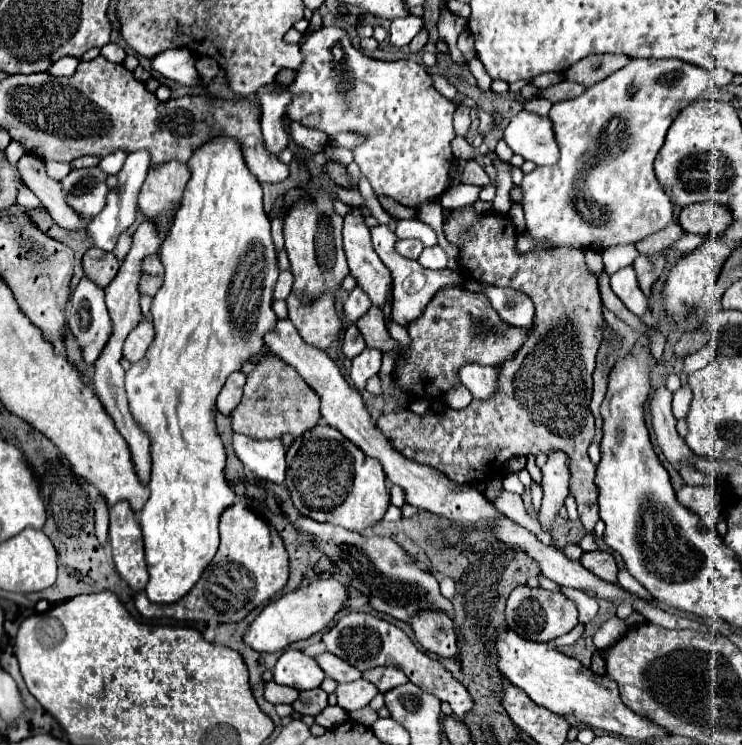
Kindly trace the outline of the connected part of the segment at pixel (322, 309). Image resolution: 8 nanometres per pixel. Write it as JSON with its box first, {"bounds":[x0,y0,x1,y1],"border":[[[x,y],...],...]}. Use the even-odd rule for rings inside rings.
{"bounds":[286,295,342,349],"border":[[[290,295],[286,303],[288,319],[302,339],[318,349],[326,349],[342,329],[342,321],[334,311],[334,299],[328,295],[316,299],[312,305],[302,305],[296,295]]]}

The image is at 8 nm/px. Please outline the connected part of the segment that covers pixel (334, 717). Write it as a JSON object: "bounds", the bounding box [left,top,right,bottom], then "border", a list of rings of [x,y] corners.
{"bounds":[316,705,348,729],"border":[[[338,705],[336,707],[326,707],[322,713],[316,715],[316,723],[326,727],[326,729],[332,729],[332,727],[344,723],[346,719],[348,719],[348,713]]]}

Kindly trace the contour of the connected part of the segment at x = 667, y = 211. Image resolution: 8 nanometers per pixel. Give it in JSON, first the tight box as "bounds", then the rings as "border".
{"bounds":[522,59,710,251],"border":[[[630,59],[630,63],[612,73],[610,77],[606,77],[604,81],[588,87],[580,97],[576,99],[568,99],[568,101],[560,101],[560,103],[554,103],[548,117],[552,119],[552,125],[554,125],[554,131],[556,131],[556,141],[558,141],[558,147],[560,147],[560,161],[552,167],[546,167],[546,169],[534,169],[532,173],[524,175],[522,179],[522,205],[524,205],[524,213],[526,213],[526,235],[530,235],[536,243],[534,251],[540,251],[540,249],[548,249],[548,247],[576,247],[576,249],[606,249],[606,247],[612,247],[612,245],[634,245],[642,239],[646,239],[648,235],[668,227],[672,221],[674,221],[674,207],[668,199],[668,195],[664,193],[662,185],[658,183],[656,175],[654,175],[654,159],[660,151],[660,147],[664,145],[664,137],[666,137],[666,131],[670,127],[670,123],[674,121],[674,117],[680,113],[680,109],[684,109],[690,101],[698,99],[702,95],[702,91],[708,87],[710,83],[710,73],[706,69],[700,69],[696,65],[690,65],[686,61],[680,61],[680,59]]]}

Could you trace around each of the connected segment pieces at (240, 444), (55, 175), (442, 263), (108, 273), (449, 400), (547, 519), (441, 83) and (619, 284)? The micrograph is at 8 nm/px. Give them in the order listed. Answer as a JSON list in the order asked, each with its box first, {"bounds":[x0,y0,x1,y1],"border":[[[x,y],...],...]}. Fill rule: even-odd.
[{"bounds":[232,433,286,483],"border":[[[232,433],[232,447],[236,457],[254,471],[258,477],[282,483],[286,475],[286,449],[282,447],[280,439],[262,439],[256,441],[242,433]]]},{"bounds":[46,161,70,181],"border":[[[48,161],[46,163],[46,171],[52,179],[60,181],[62,177],[66,177],[70,173],[70,165],[68,163],[58,163],[58,161]]]},{"bounds":[418,247,446,269],"border":[[[426,247],[422,251],[422,255],[418,257],[418,263],[424,265],[426,269],[442,269],[446,267],[446,253],[442,251],[442,247]]]},{"bounds":[82,247,120,287],"border":[[[90,247],[84,253],[82,267],[84,267],[84,273],[88,279],[92,279],[96,285],[104,287],[104,285],[108,285],[108,281],[112,281],[112,277],[116,277],[120,261],[112,253]]]},{"bounds":[444,387,472,409],"border":[[[456,387],[452,389],[448,395],[444,395],[444,401],[448,407],[454,407],[454,409],[464,409],[466,405],[472,403],[472,395],[464,389],[464,387]]]},{"bounds":[540,453,568,529],"border":[[[548,453],[548,463],[542,467],[542,487],[544,499],[540,507],[540,523],[550,529],[554,515],[568,495],[568,461],[564,461],[564,453]]]},{"bounds":[430,75,456,99],"border":[[[430,75],[432,77],[432,81],[434,81],[434,87],[444,95],[444,97],[448,97],[448,99],[454,99],[456,97],[456,87],[454,85],[450,85],[442,75]]]},{"bounds":[610,267,648,317],"border":[[[624,267],[616,271],[610,277],[610,287],[634,315],[642,317],[648,311],[648,297],[638,287],[634,267]]]}]

